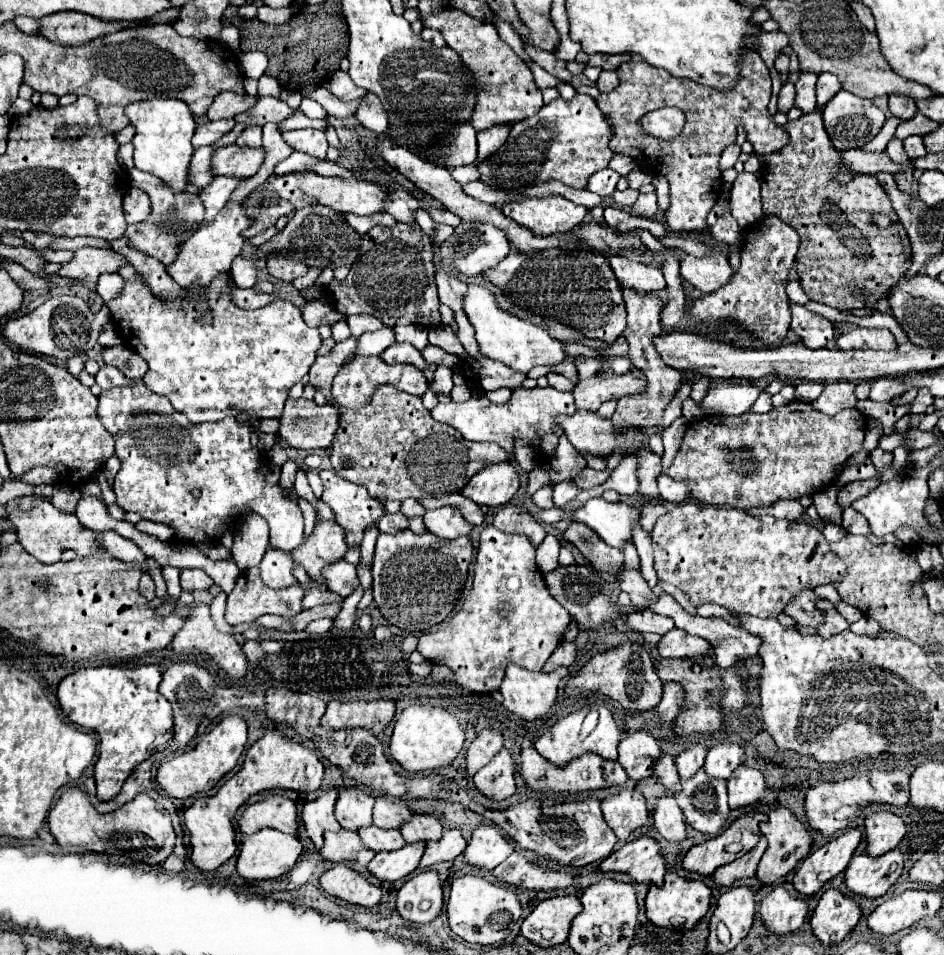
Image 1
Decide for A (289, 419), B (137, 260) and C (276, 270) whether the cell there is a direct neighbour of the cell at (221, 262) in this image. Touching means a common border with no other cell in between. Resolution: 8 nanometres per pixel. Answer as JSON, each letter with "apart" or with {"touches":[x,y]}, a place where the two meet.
{"A":"apart","B":{"touches":[173,279]},"C":"apart"}

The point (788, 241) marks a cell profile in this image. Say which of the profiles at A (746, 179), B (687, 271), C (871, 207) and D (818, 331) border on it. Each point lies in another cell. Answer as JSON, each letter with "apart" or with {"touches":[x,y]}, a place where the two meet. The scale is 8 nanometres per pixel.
{"A":{"touches":[753,224]},"B":{"touches":[719,288]},"C":{"touches":[791,227]},"D":{"touches":[790,316]}}

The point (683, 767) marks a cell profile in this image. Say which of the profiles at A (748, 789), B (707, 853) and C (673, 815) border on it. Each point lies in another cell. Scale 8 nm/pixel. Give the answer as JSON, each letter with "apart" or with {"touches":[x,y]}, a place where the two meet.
{"A":"apart","B":"apart","C":"apart"}

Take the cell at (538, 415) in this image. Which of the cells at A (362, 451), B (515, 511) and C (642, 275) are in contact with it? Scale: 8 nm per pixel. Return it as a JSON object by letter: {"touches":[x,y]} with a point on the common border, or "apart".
{"A":{"touches":[464,437]},"B":"apart","C":"apart"}

